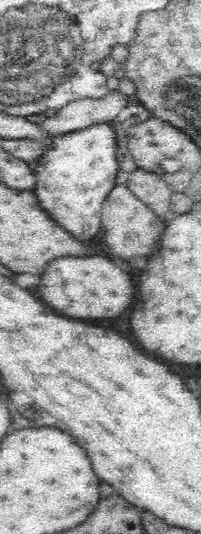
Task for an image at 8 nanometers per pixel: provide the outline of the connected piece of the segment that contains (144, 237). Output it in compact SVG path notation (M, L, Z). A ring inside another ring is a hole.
M125 184L112 187L103 199L102 226L105 229L107 245L115 255L123 259L129 259L131 255L147 255L147 251L151 251L151 245L155 243L155 237L164 227L159 218L155 218L155 214L151 214L147 206L135 198Z

